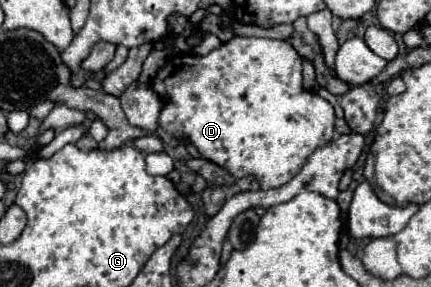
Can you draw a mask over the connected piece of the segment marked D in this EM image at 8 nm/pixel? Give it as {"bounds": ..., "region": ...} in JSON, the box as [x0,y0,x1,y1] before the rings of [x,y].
{"bounds":[153,37,335,189],"region":[[[233,37],[209,57],[175,55],[159,69],[153,81],[153,91],[163,97],[161,127],[175,139],[187,135],[199,153],[225,167],[233,177],[253,175],[261,189],[281,187],[297,175],[307,157],[321,145],[327,145],[334,136],[335,111],[331,103],[317,93],[305,91],[301,83],[301,57],[287,41]]]}

